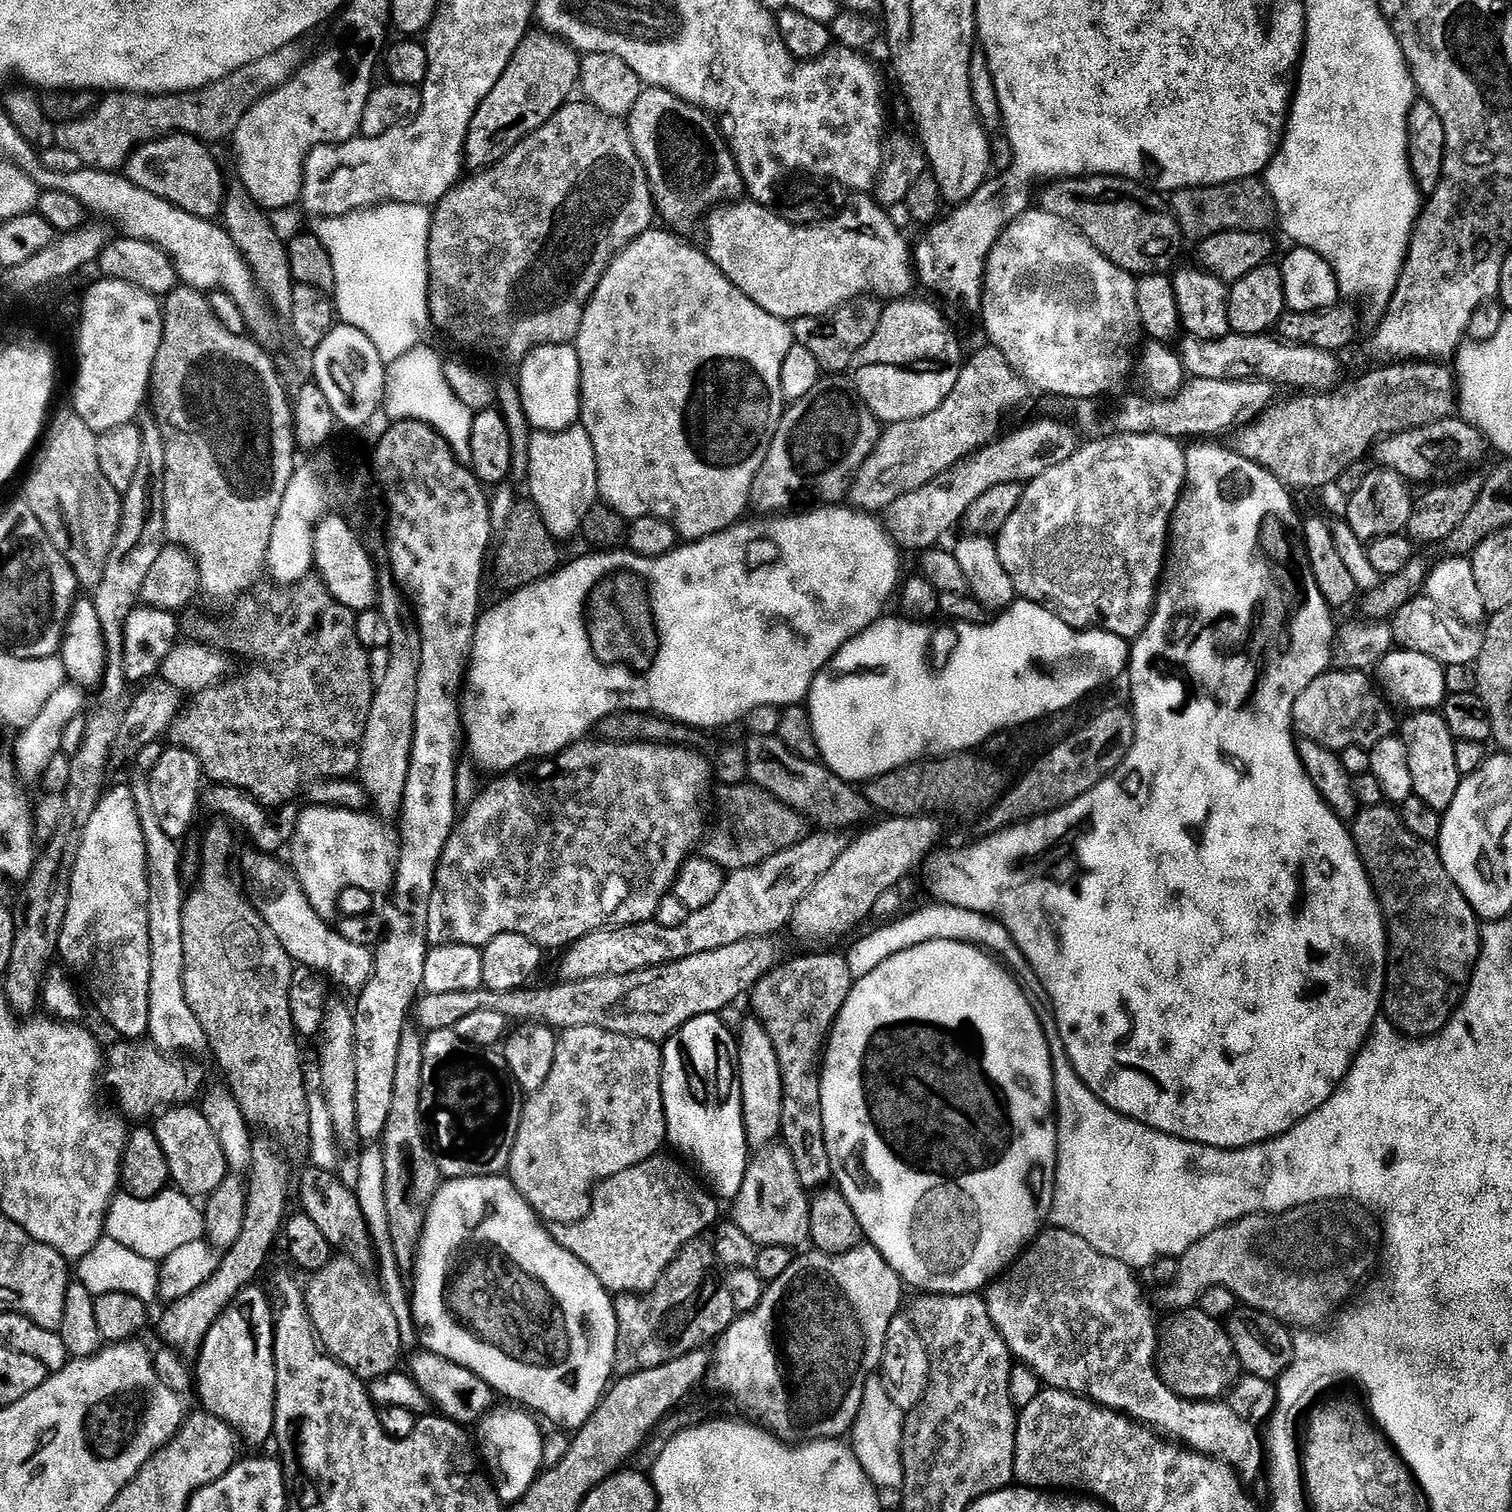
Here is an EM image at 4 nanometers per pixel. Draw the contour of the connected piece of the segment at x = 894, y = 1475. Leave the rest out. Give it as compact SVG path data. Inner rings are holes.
M875 1386L869 1387L862 1398L862 1406L850 1431L850 1447L858 1458L862 1470L872 1479L872 1484L881 1493L899 1493L904 1486L904 1422L906 1416L890 1391L883 1392Z

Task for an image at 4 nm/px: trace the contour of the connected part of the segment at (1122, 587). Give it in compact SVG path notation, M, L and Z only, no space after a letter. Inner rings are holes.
M1147 432L1146 434L1111 434L1105 440L1092 440L1076 449L1076 452L1060 467L1046 470L1038 478L1034 478L1023 489L1023 496L1017 509L1010 514L1005 524L995 537L996 552L999 554L1002 566L1009 572L1013 580L1013 586L1023 599L1043 602L1048 606L1055 606L1065 613L1073 612L1084 620L1089 620L1089 625L1105 632L1112 632L1115 636L1132 642L1141 636L1148 623L1152 621L1153 609L1156 606L1158 585L1166 571L1166 553L1170 548L1170 525L1172 523L1172 511L1176 509L1176 503L1180 500L1180 493L1184 490L1184 481L1188 474L1185 449L1180 448L1181 441L1171 436Z

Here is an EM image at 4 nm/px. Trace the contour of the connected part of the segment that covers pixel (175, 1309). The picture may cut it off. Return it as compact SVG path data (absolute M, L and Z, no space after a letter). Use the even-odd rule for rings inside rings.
M255 1137L252 1141L252 1167L246 1190L247 1208L238 1242L223 1253L222 1263L214 1277L186 1297L169 1303L158 1324L161 1338L168 1345L180 1348L184 1352L199 1351L206 1334L213 1328L217 1318L229 1307L233 1298L257 1281L255 1279L265 1268L277 1236L281 1235L286 1216L284 1210L290 1186L290 1168L272 1138L261 1137Z

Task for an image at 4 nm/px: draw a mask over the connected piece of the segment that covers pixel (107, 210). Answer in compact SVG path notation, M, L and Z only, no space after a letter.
M41 161L32 170L31 178L39 189L43 191L59 190L66 194L73 195L78 202L82 202L87 211L96 214L104 214L114 220L118 219L125 237L133 240L149 241L158 246L164 253L172 259L176 268L177 279L188 288L196 288L203 292L214 292L214 282L216 282L216 250L234 250L238 246L233 242L232 237L219 223L211 220L198 218L190 215L178 207L174 207L168 200L160 199L156 194L151 194L148 190L134 186L125 175L118 172L104 172L100 169L82 166L70 173L48 168L48 164Z

